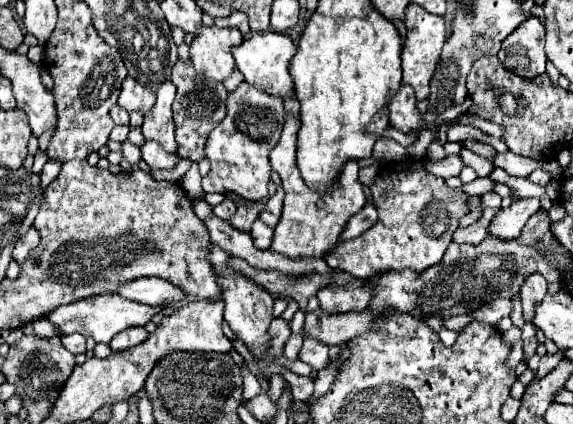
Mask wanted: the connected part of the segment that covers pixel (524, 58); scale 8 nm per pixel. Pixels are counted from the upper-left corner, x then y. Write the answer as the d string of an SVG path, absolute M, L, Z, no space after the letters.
M529 16L513 36L505 38L497 54L501 64L521 78L535 78L545 72L547 56L543 50L545 26L537 16Z

